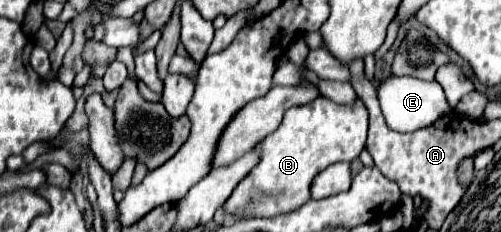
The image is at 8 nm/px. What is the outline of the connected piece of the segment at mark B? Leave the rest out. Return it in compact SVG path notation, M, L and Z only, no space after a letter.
M323 96L307 106L289 108L281 126L257 146L261 148L261 162L253 172L243 178L229 200L225 210L229 216L275 216L287 214L311 200L313 178L335 162L353 162L365 148L367 140L367 108L361 100L339 106Z

